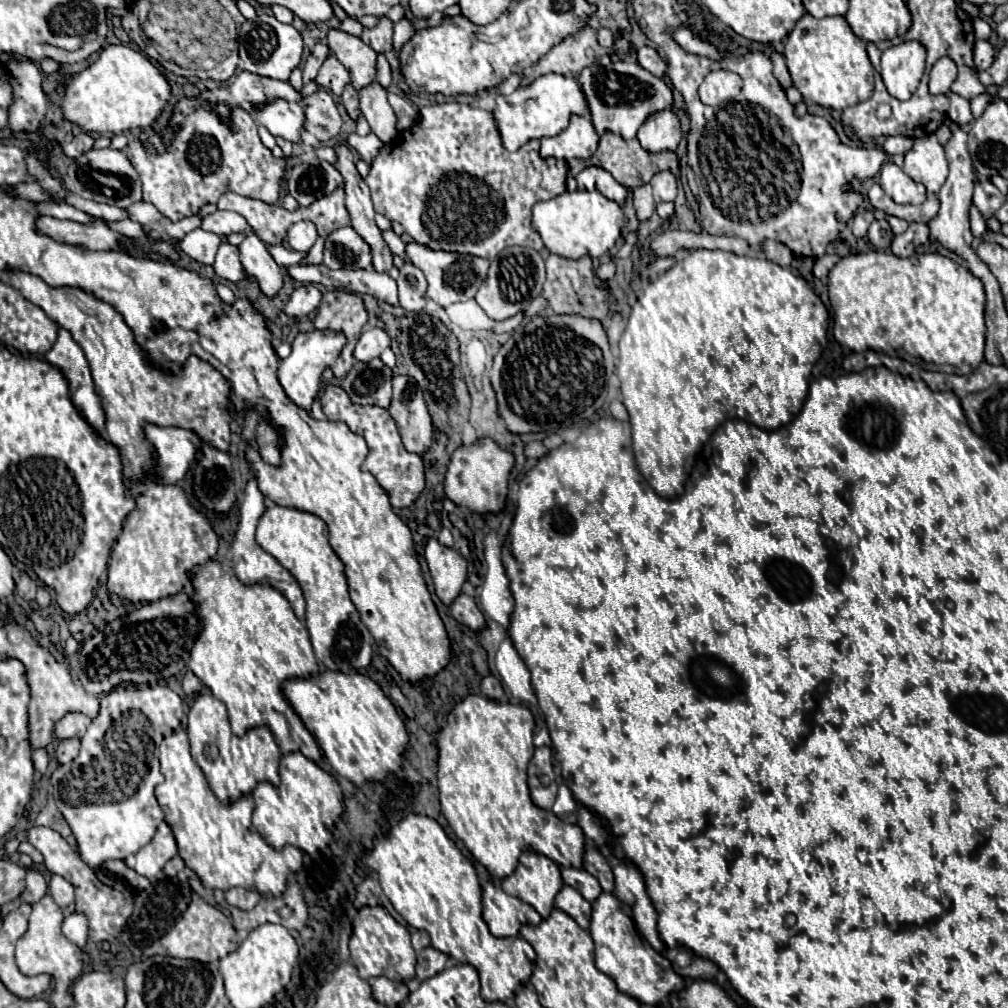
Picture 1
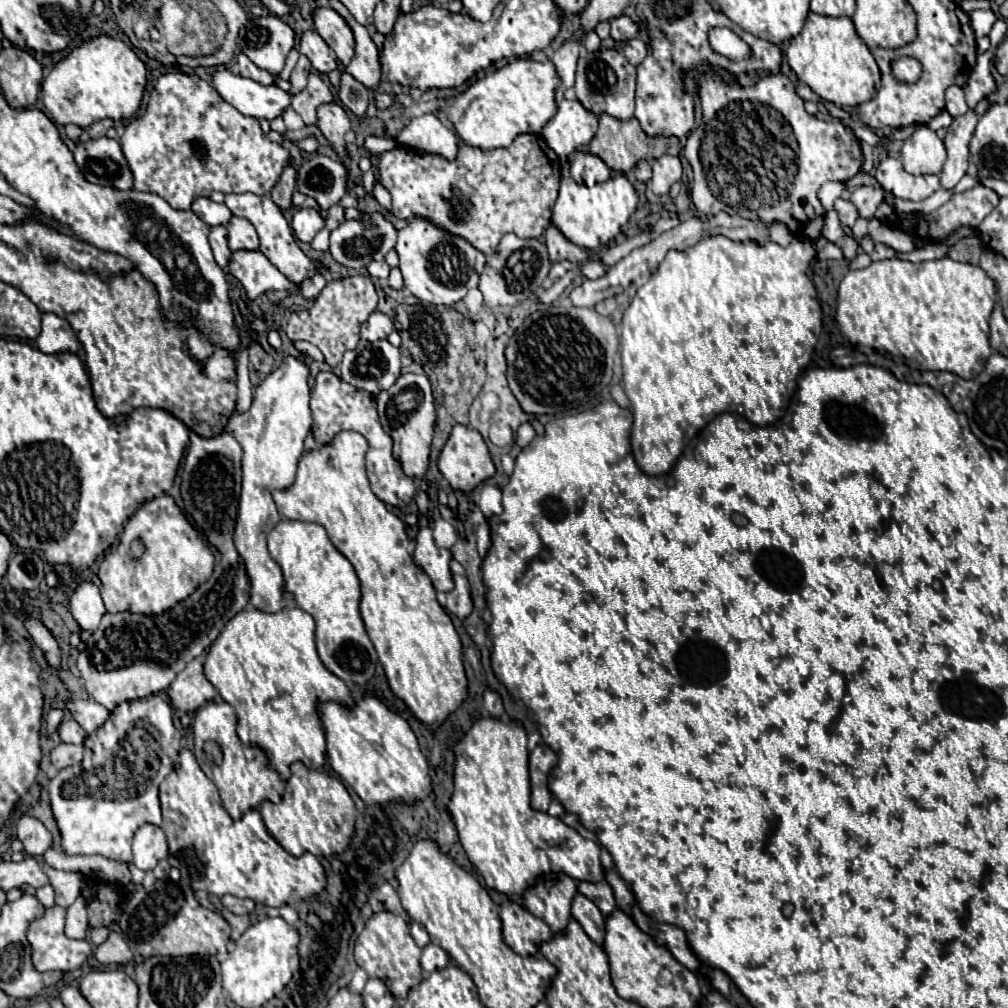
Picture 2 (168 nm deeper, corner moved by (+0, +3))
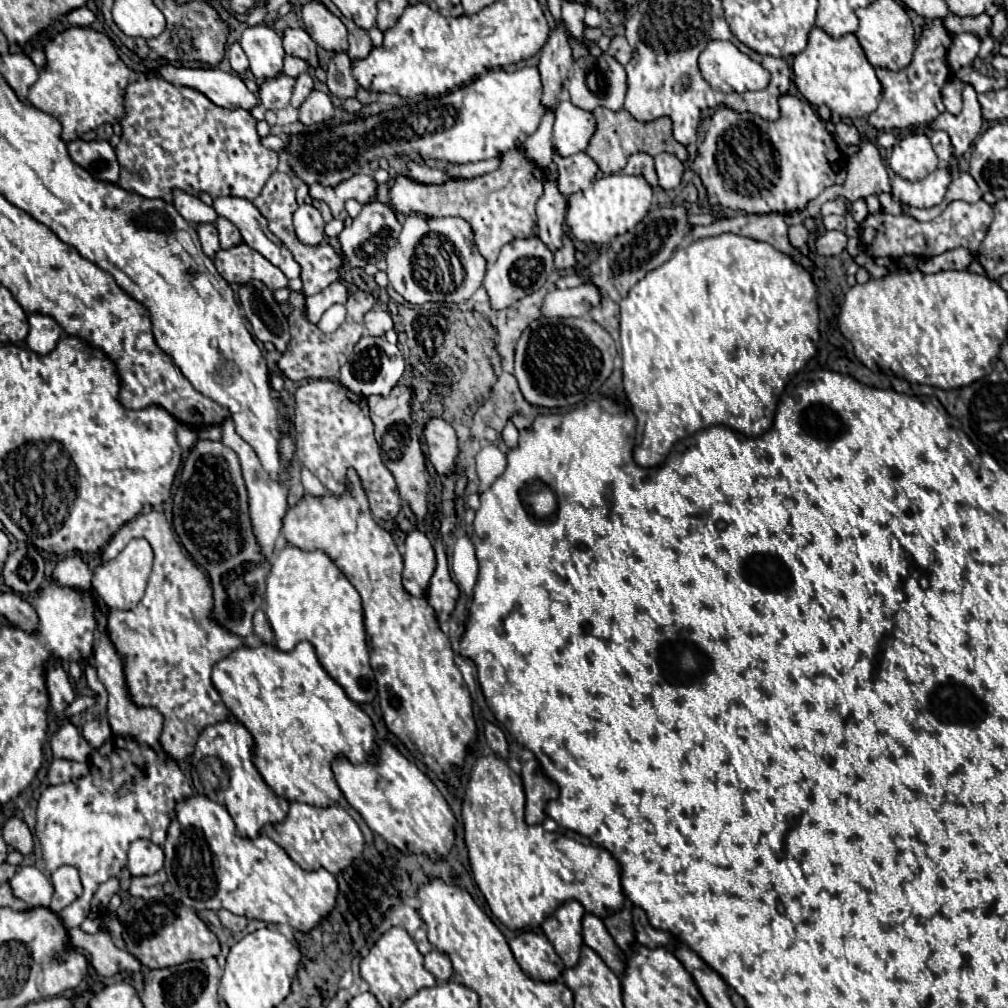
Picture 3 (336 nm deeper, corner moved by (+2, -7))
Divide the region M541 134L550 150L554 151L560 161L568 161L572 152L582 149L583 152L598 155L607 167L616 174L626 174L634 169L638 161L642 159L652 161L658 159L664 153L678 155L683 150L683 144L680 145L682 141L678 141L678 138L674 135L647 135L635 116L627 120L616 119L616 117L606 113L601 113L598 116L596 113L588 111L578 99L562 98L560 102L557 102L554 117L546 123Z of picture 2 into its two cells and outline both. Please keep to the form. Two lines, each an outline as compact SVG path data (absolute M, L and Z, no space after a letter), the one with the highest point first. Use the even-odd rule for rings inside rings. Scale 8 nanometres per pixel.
M564 99L557 102L554 117L541 131L542 138L559 160L568 161L569 155L583 149L598 129L599 116L588 111L578 99Z
M601 113L599 115L598 129L587 146L583 147L583 152L593 153L598 155L607 167L617 173L626 174L636 167L638 161L642 159L647 159L647 161L652 161L658 159L659 156L664 155L664 153L672 153L672 155L678 155L683 150L683 144L680 145L681 140L674 135L655 135L649 136L645 131L642 130L640 122L635 116L631 119L621 120L616 119L612 115L606 113Z

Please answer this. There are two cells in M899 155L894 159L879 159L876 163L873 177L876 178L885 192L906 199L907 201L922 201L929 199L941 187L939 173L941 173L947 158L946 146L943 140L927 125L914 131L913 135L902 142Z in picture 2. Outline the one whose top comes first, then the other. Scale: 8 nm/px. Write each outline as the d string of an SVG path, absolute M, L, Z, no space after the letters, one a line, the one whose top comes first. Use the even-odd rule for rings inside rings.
M927 125L902 142L897 157L911 175L939 174L947 158L943 140Z
M897 156L894 159L879 159L876 163L873 177L876 178L885 192L906 199L907 201L922 201L929 199L941 187L939 174L911 175L904 169Z

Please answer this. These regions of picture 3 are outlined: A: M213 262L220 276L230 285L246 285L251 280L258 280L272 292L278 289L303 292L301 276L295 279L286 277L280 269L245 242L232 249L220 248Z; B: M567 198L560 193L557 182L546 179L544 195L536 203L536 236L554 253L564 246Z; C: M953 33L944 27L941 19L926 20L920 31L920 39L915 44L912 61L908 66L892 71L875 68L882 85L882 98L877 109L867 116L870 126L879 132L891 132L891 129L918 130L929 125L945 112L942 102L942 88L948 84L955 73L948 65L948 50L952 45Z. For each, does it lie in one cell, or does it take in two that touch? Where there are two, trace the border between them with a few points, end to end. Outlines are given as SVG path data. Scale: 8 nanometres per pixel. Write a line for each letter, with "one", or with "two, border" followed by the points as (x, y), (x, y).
A: one
B: one
C: one

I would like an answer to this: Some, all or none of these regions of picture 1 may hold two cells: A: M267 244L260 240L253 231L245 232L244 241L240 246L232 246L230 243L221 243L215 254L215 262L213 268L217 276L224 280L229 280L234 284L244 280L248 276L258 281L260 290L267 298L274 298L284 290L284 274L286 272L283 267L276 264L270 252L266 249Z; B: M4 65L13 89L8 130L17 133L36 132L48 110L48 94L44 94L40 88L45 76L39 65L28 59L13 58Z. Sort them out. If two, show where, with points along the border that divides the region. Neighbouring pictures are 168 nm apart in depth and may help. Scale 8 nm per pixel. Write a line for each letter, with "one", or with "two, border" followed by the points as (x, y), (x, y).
A: two, border (237, 246), (239, 262), (247, 276)
B: one

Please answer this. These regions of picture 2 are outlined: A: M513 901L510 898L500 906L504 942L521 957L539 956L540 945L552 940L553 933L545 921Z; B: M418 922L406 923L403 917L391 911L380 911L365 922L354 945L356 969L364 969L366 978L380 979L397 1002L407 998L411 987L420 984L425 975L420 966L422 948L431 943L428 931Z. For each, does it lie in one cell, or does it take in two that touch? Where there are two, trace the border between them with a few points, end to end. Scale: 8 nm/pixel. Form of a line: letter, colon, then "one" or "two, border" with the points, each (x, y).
A: one
B: two, border (409, 924), (409, 934), (421, 948)

